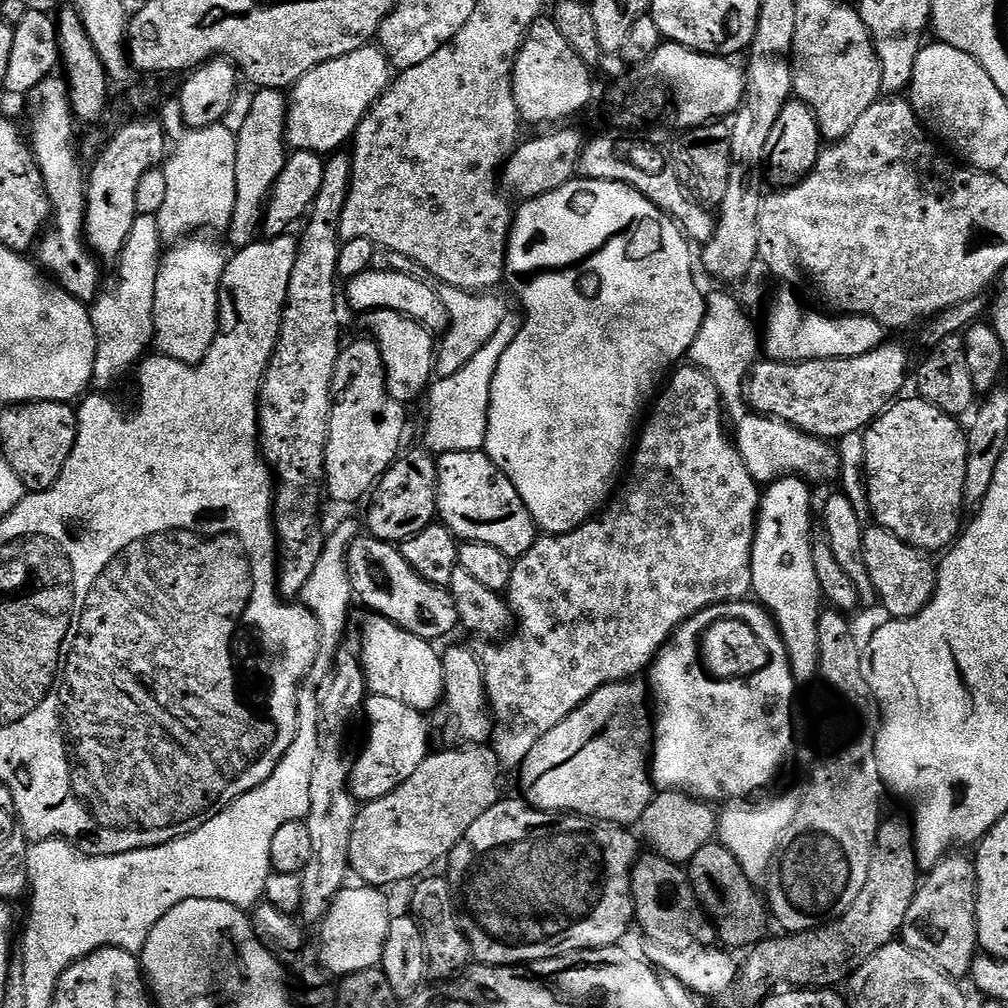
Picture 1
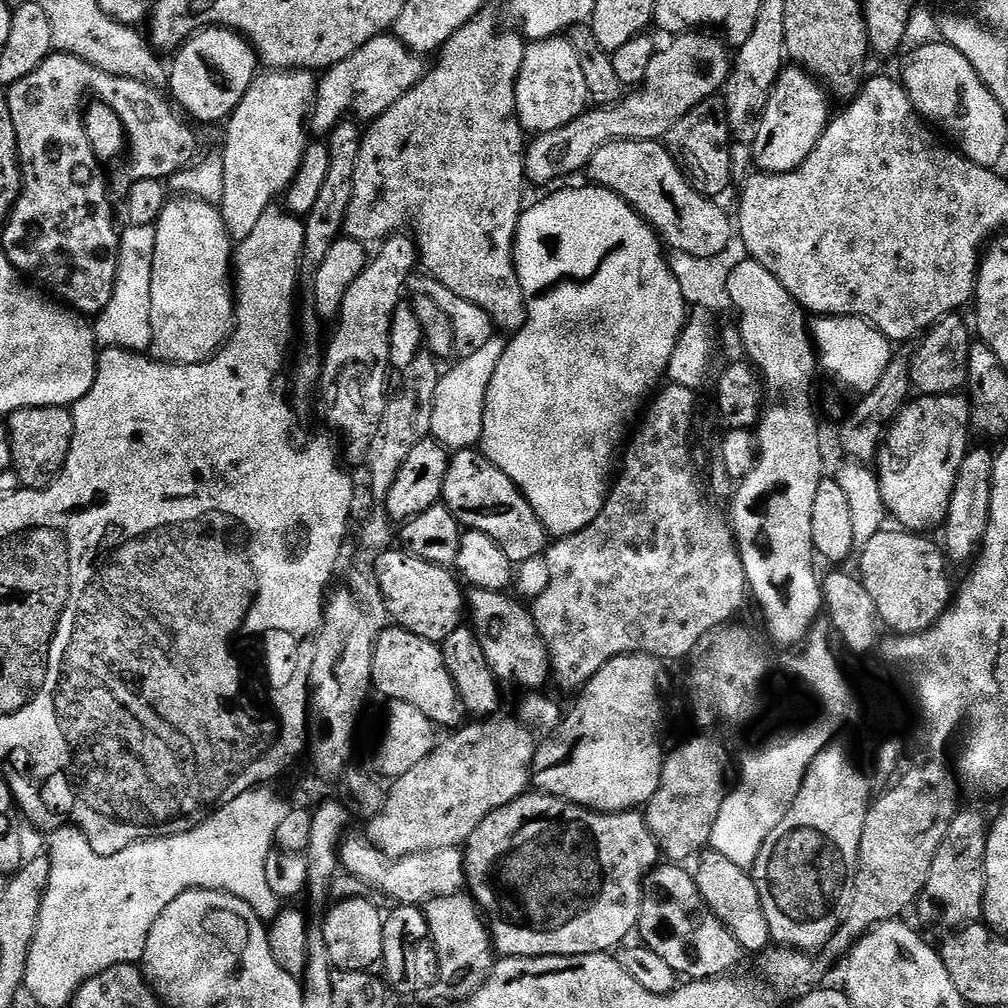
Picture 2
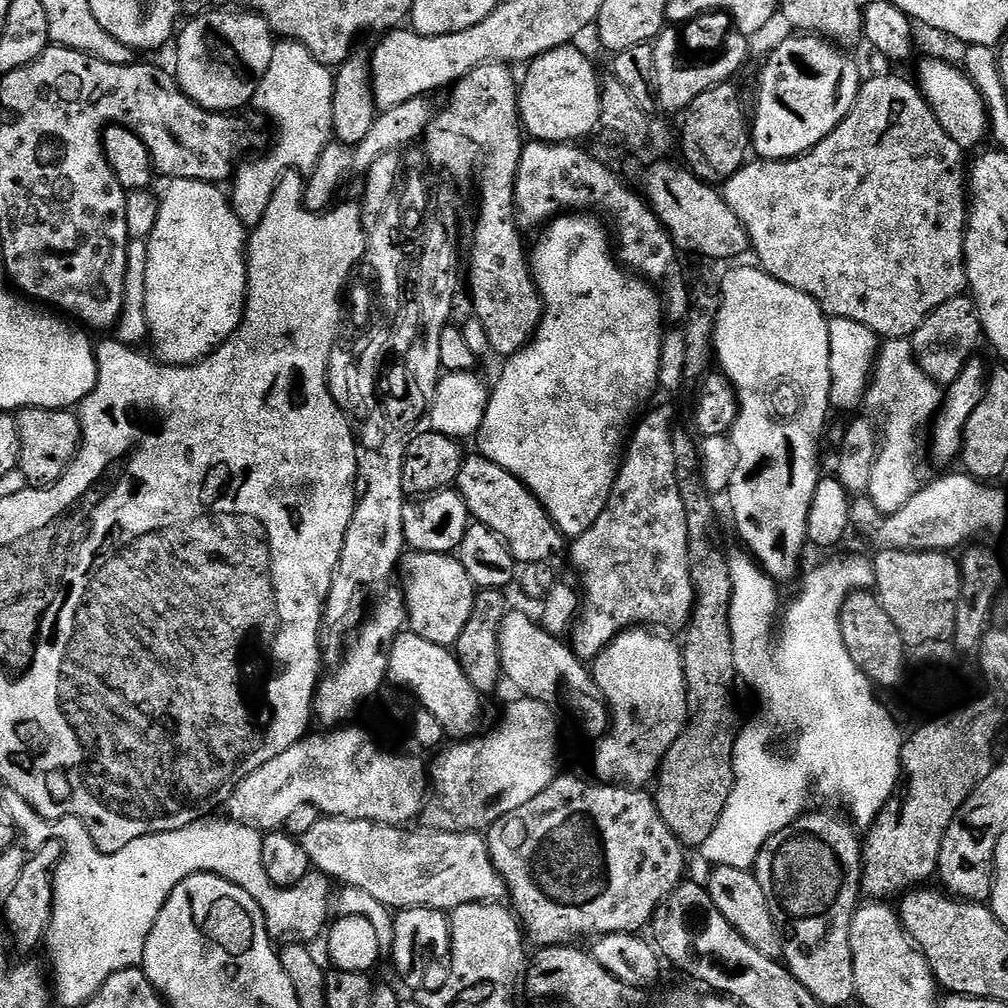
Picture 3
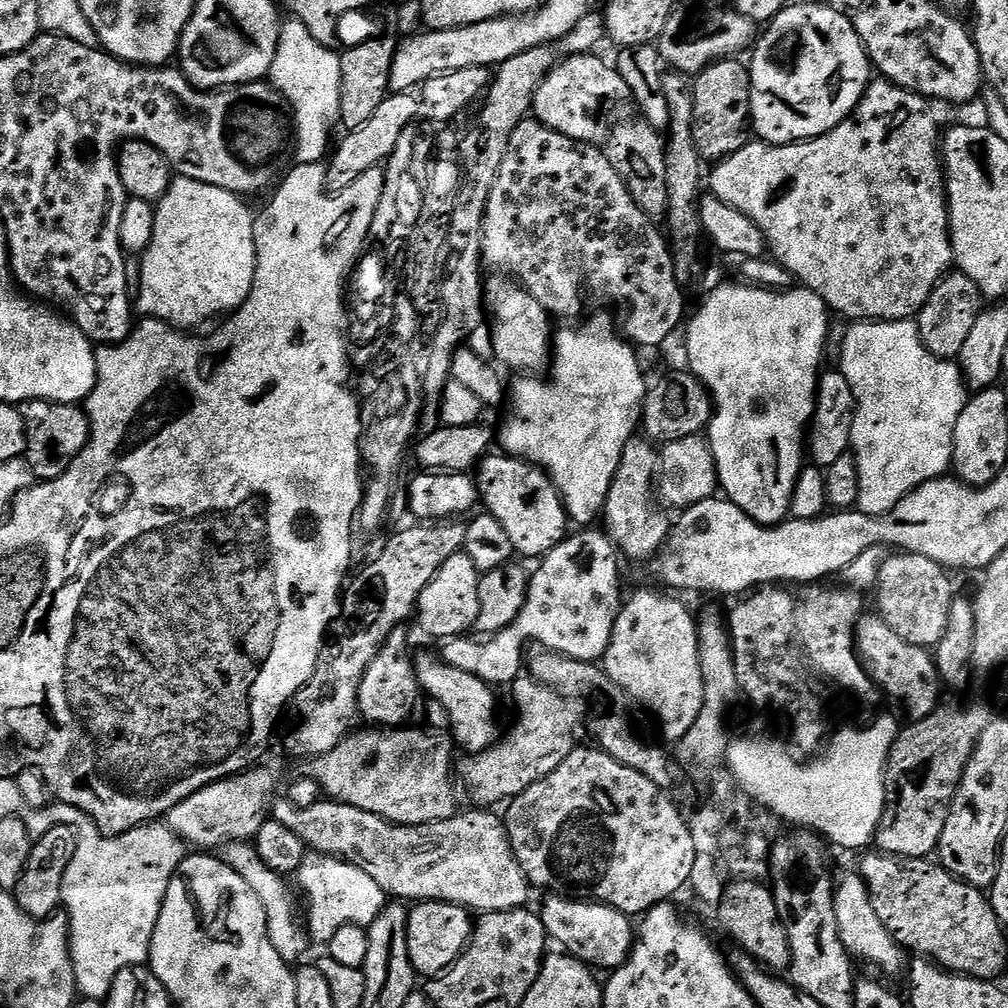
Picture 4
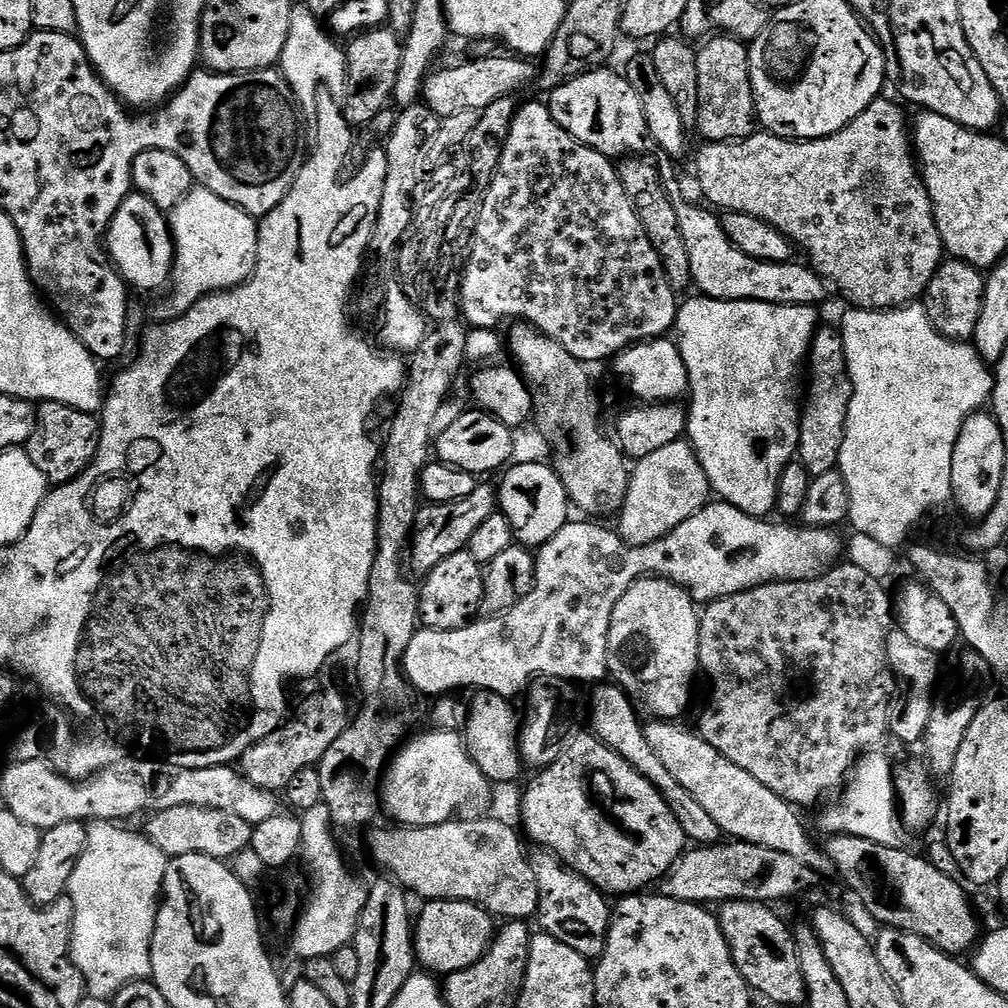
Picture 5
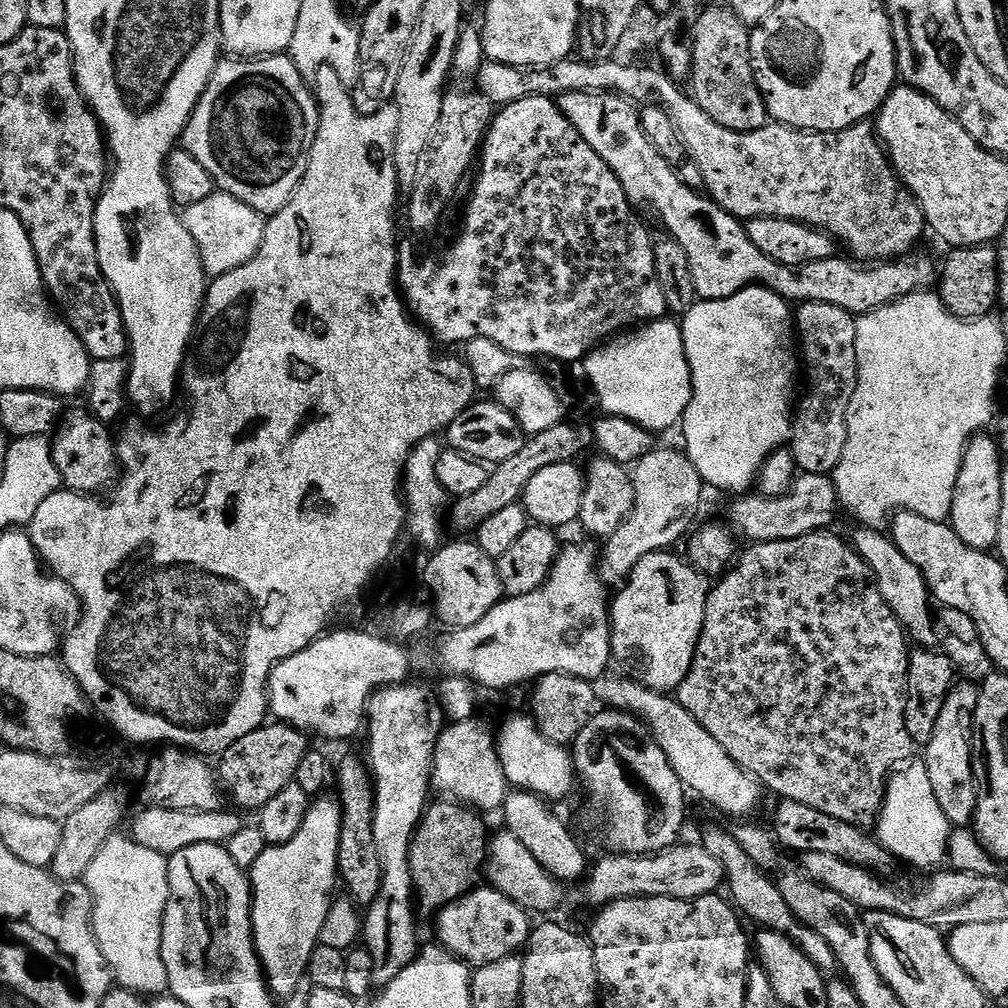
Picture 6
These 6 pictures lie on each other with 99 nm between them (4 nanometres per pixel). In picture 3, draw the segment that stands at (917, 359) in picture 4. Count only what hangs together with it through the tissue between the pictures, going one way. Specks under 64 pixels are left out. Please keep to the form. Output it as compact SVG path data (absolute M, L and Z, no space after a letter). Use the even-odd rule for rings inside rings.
M885 339L876 353L876 363L866 393L867 407L872 407L876 412L884 411L880 449L866 493L867 499L872 499L873 506L880 514L891 514L906 506L917 488L921 487L920 435L923 432L925 435L926 425L939 412L941 403L941 385L935 384L916 361L911 339Z

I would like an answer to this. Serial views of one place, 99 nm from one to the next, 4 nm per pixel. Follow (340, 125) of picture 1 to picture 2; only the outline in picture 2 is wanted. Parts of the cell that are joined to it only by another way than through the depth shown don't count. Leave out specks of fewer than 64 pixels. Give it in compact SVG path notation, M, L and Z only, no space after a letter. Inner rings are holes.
M395 35L376 36L362 46L350 58L338 62L319 77L316 98L310 113L310 128L317 137L327 137L345 119L347 112L353 112L360 122L377 120L398 98L410 91L424 77L426 64L421 57L410 51Z

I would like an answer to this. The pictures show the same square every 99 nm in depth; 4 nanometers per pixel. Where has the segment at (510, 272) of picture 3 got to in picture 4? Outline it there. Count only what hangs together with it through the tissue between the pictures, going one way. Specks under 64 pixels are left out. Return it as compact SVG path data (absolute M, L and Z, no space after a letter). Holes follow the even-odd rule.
M492 278L486 284L486 312L490 317L490 327L494 338L494 357L501 360L508 368L520 372L516 374L540 374L549 367L554 355L554 324L553 317L536 301L526 289L521 288L519 283L512 278Z

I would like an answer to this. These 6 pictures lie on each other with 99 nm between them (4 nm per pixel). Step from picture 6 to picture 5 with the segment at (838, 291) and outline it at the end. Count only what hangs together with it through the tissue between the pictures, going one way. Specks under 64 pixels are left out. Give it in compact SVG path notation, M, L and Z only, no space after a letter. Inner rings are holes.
M607 67L584 72L565 84L559 84L547 97L546 107L562 126L578 142L598 150L609 158L623 158L649 151L650 137L646 126L646 114L642 102L630 86L627 75L608 72ZM678 194L672 196L674 210L678 214L678 226L682 230L682 238L686 238L686 250L690 253L690 270L695 287L701 288L703 295L710 300L757 300L771 304L785 304L786 306L820 306L820 303L830 293L829 285L824 277L811 268L807 263L789 262L787 264L767 264L758 258L750 258L730 238L724 229L724 221L715 211L707 207L699 208L688 200L683 200Z

